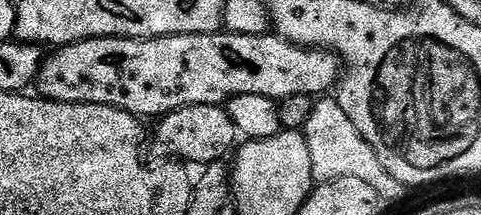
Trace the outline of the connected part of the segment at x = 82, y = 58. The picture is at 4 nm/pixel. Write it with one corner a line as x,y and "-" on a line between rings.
220,32
217,34
167,34
164,38
90,38
84,42
75,42
71,46
64,46
48,53
39,67
37,79
38,93
46,98
48,102
76,102
77,104
101,104
112,106
118,110
124,110
134,114
140,120
158,120
167,114
177,112
181,108
190,106
223,106
230,98
237,96
269,96
276,100
282,100
289,96
316,96
326,95
326,90
334,91
341,77
341,63
339,55
330,54
328,50
308,50
306,46
294,46
286,42
274,32
268,32
261,36
237,36

